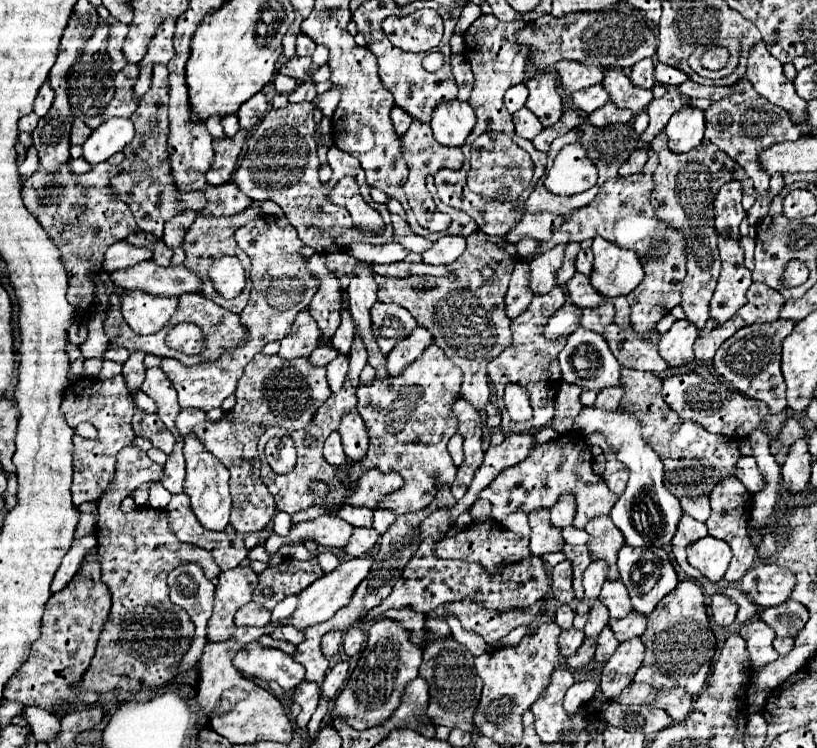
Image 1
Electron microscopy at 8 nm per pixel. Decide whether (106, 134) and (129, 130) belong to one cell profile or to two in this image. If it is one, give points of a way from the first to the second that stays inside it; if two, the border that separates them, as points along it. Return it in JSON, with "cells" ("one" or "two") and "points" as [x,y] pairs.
{"cells":"one","points":[[117,133]]}

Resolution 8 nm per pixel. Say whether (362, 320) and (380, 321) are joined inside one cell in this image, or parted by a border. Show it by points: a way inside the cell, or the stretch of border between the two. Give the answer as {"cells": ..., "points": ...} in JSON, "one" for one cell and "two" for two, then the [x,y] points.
{"cells":"two","points":[[378,300],[371,307],[370,310],[371,329],[373,330],[373,337],[375,338],[377,345],[379,346],[380,352],[386,356]]}

